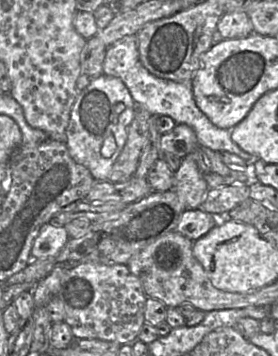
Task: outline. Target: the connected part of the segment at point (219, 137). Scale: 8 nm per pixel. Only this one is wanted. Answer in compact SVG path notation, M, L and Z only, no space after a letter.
M136 35L126 36L107 49L103 62L103 74L119 78L127 87L130 95L137 105L142 106L151 115L169 116L176 124L190 126L197 137L199 146L210 148L217 152L229 152L245 160L248 165L253 165L259 160L256 156L242 151L231 140L230 130L216 127L208 117L198 108L193 97L191 82L175 82L159 78L151 74L141 63L138 40Z

